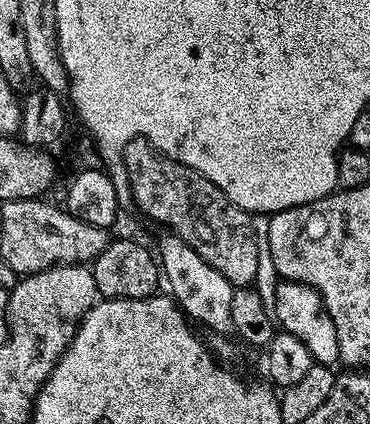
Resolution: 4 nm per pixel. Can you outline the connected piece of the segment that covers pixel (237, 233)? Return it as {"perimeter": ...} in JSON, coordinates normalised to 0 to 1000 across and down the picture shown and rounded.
{"perimeter":[[[386,323],[338,337],[327,392],[346,403],[368,495],[378,493],[403,519],[443,531],[443,542],[497,566],[632,677],[686,675],[697,592],[681,505],[670,495],[641,488],[554,413],[416,351]]]}

